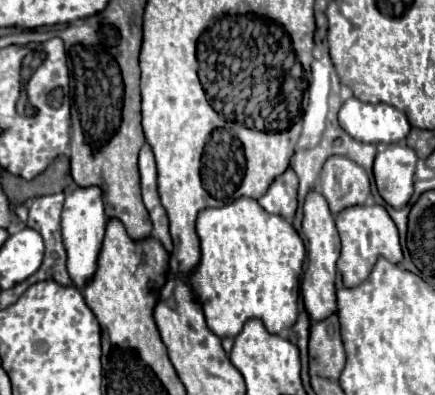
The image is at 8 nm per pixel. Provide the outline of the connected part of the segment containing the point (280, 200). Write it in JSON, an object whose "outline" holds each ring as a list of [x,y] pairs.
{"outline":[[[288,169],[270,185],[266,195],[262,195],[258,203],[268,213],[274,213],[284,217],[286,221],[292,221],[296,213],[296,195],[298,195],[298,177],[292,169]]]}

